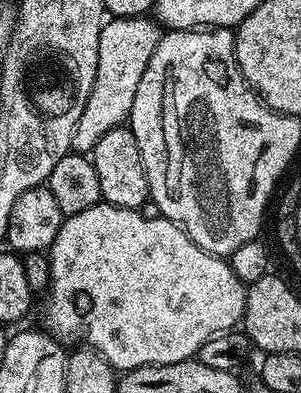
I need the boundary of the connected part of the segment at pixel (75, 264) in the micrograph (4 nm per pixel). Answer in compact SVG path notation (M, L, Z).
M102 200L97 205L87 208L84 212L75 212L68 215L62 221L57 239L53 241L51 249L48 251L49 267L51 268L51 280L49 281L49 322L52 333L58 339L66 340L70 338L73 344L84 344L100 352L106 360L112 364L114 370L118 372L128 372L138 370L141 366L166 366L176 362L188 362L217 334L227 334L234 329L245 317L245 291L246 283L235 276L228 261L224 257L216 254L209 254L199 244L195 244L185 235L181 227L176 226L169 218L154 216L154 218L144 218L141 210L128 210L118 206L110 206L108 202Z

